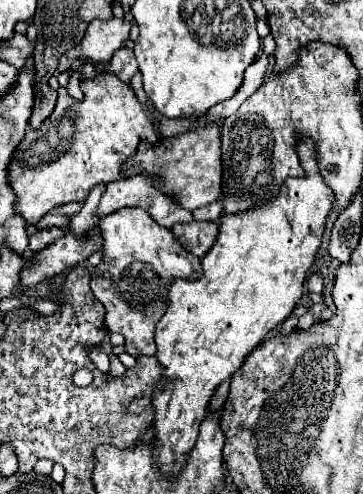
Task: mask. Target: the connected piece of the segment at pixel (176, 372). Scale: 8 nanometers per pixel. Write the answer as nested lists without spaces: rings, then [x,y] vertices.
[[[299,141],[297,153],[305,175],[289,177],[283,183],[283,189],[279,189],[277,197],[263,201],[263,205],[255,205],[255,209],[247,209],[247,213],[235,213],[235,217],[227,217],[227,213],[223,213],[219,219],[221,223],[217,241],[201,259],[203,275],[195,281],[175,279],[169,289],[167,313],[155,327],[157,359],[163,365],[163,383],[155,389],[153,397],[153,425],[157,429],[155,457],[165,473],[175,475],[185,463],[187,453],[195,445],[199,423],[207,415],[209,401],[217,385],[229,379],[241,367],[249,351],[255,349],[271,329],[281,325],[293,313],[303,295],[301,289],[307,271],[315,261],[327,217],[333,209],[333,193],[319,173],[315,141]]]

